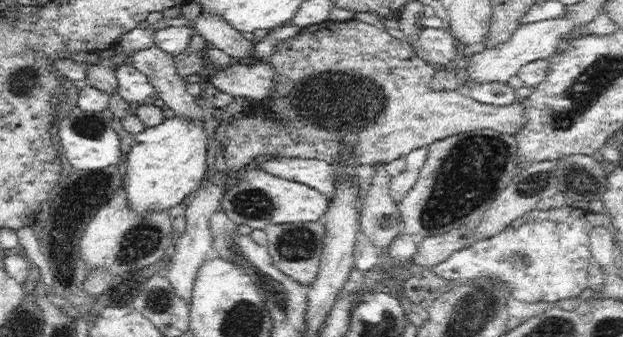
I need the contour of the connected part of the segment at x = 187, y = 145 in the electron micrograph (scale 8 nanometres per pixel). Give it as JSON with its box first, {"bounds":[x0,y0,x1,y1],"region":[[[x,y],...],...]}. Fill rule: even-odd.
{"bounds":[123,116,208,215],"region":[[[176,116],[135,134],[134,138],[132,150],[124,162],[126,175],[123,183],[129,207],[136,215],[146,215],[154,209],[170,209],[186,201],[191,192],[199,188],[207,171],[208,135],[204,122]]]}

